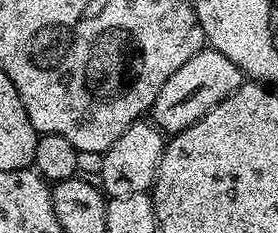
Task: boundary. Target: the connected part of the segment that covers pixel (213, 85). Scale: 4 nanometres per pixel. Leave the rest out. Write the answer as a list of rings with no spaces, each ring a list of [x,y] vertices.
[[[205,49],[194,53],[174,77],[162,85],[158,97],[152,105],[150,119],[155,126],[165,133],[175,133],[194,125],[194,121],[201,119],[214,105],[218,105],[229,95],[240,88],[245,82],[246,76],[230,57],[222,57],[222,53],[211,49]]]

